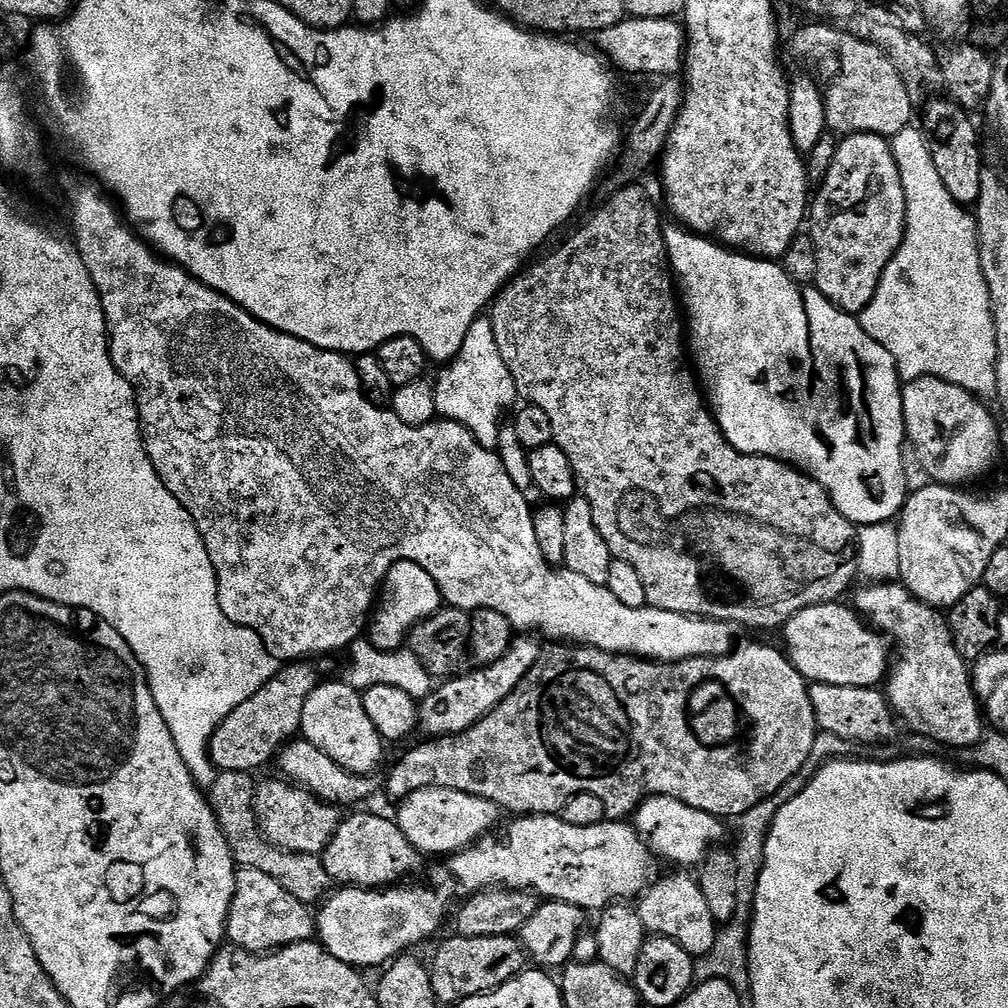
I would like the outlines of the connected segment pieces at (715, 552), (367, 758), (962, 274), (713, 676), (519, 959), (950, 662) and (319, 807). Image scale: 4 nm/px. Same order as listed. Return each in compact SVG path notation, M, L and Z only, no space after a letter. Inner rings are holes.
M644 182L629 184L621 187L619 191L620 193L581 232L576 233L553 256L546 257L541 264L533 263L527 270L521 271L520 275L515 277L505 287L504 291L496 297L490 308L490 319L494 326L494 338L498 342L498 350L502 354L502 362L506 362L506 366L514 378L517 393L521 397L528 396L526 398L528 404L538 406L538 410L544 411L549 416L550 426L554 426L554 443L562 450L566 450L566 458L570 458L570 464L574 466L579 495L590 502L590 506L592 507L592 521L596 529L600 531L602 538L610 546L615 559L624 560L630 566L634 566L634 570L638 570L638 574L642 574L644 585L647 586L648 602L651 607L670 610L674 614L686 615L689 618L700 616L699 618L727 620L736 626L742 624L760 630L781 629L795 614L808 609L810 606L839 601L843 597L841 595L855 582L856 576L858 577L859 573L857 525L851 524L836 509L834 502L828 496L828 491L817 480L801 472L799 468L793 468L791 464L785 464L783 460L775 460L769 456L747 456L744 452L739 452L722 434L722 430L719 424L716 423L716 417L711 407L706 403L705 393L698 387L697 377L694 375L693 369L686 359L686 324L682 319L682 304L678 299L678 288L674 283L673 268L669 264L667 246L664 241L664 228L662 227L662 223L660 224L660 212L656 209L655 202L652 201L652 192L644 185Z
M337 682L318 686L308 696L301 726L303 739L309 740L322 754L334 758L338 766L355 776L372 776L384 760L386 741L366 714L363 695L349 684Z
M909 126L891 137L890 143L892 153L899 162L908 198L908 226L903 246L884 271L873 300L858 316L860 325L870 338L874 338L874 342L890 350L901 381L911 382L923 376L933 376L954 386L962 386L977 398L995 397L998 358L996 313L982 268L976 217L954 199L942 182L932 161L930 141L919 127Z
M744 644L733 647L731 653L726 656L718 656L709 654L709 656L696 656L680 660L676 664L661 664L654 660L641 660L639 656L623 656L621 652L607 652L606 650L598 650L597 648L589 648L587 646L552 646L552 648L541 655L538 663L530 670L530 674L526 674L526 678L519 684L514 691L505 698L493 712L482 717L473 728L468 728L464 732L459 732L456 736L441 736L439 738L429 739L429 744L420 744L417 748L412 748L396 765L392 768L392 773L388 776L388 792L395 798L407 798L410 794L414 794L420 790L427 788L445 788L446 790L458 790L462 794L470 794L478 798L486 798L490 802L494 802L505 813L518 812L514 814L527 814L530 816L550 816L553 814L563 813L564 807L578 794L594 794L594 798L602 798L602 802L608 806L608 815L612 818L628 818L635 813L636 809L646 800L652 799L654 796L665 796L666 798L674 798L678 802L686 802L686 806L694 806L694 810L702 810L711 816L719 816L721 818L729 818L728 816L743 817L744 813L749 812L752 808L757 808L764 800L769 800L775 792L784 792L787 789L787 784L803 770L808 764L808 759L812 756L812 751L816 752L818 748L818 723L816 719L816 710L812 704L812 689L809 681L804 679L804 675L792 665L791 660L779 647L771 648L768 644Z
M452 934L441 946L436 961L430 964L434 994L441 1005L456 1004L459 1000L467 1002L473 996L487 996L495 988L517 979L529 967L527 964L530 964L530 957L515 935L466 938Z
M872 582L867 586L856 596L856 611L873 628L891 637L894 644L896 639L904 655L886 680L888 702L897 717L914 731L953 750L973 748L981 743L986 736L982 704L973 687L969 661L964 661L959 652L961 649L946 623L945 613L921 602L903 583Z
M283 778L261 783L256 791L256 814L264 836L283 852L297 852L314 856L324 849L342 827L341 809L326 800L319 800L307 788L299 787Z

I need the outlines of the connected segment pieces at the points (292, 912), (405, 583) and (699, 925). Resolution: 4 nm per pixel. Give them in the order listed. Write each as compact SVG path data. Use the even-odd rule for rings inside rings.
M244 868L238 876L238 889L236 897L232 902L232 909L229 912L227 939L233 940L237 949L257 954L267 954L273 950L288 947L290 944L301 944L304 941L311 941L317 935L318 924L314 919L314 912L309 905L302 903L290 890L286 890L270 874L262 874L262 870Z
M400 560L388 571L388 577L384 579L378 607L366 632L367 639L371 640L378 650L399 652L411 637L413 628L422 621L429 620L441 607L440 587L434 582L434 578L430 578L430 574L420 564Z
M668 876L664 881L653 883L646 895L638 902L644 923L653 928L656 936L665 936L682 946L694 958L707 958L716 948L718 921L711 912L707 897L695 879L688 876Z

